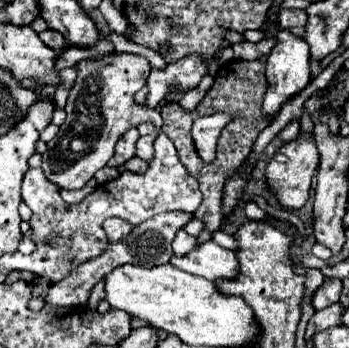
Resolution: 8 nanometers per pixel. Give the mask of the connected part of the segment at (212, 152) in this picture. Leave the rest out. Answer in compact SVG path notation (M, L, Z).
M216 112L212 116L204 116L204 118L198 118L194 124L192 124L192 138L194 138L194 146L196 146L196 152L200 156L202 162L210 164L214 162L216 158L216 142L220 138L220 132L222 128L230 122L230 114L226 112Z

